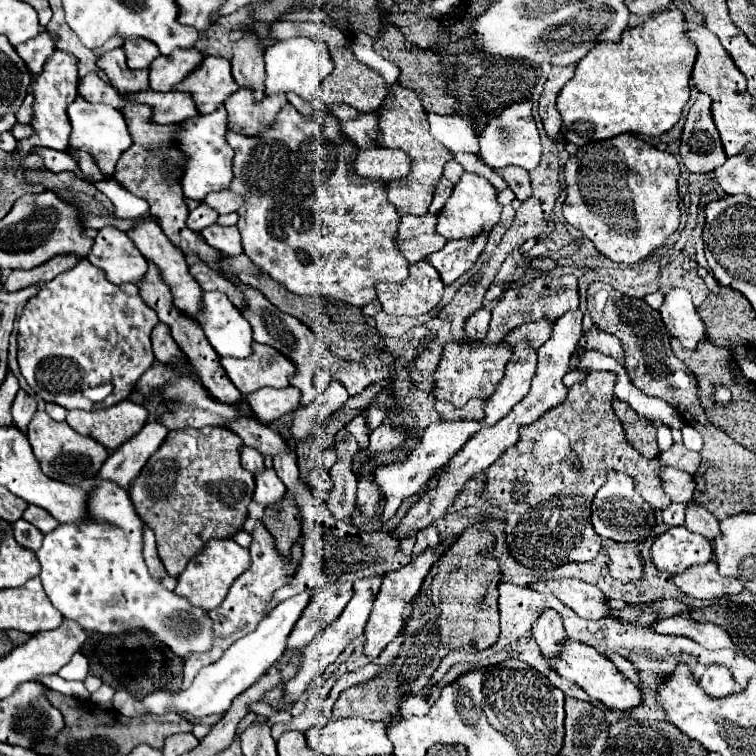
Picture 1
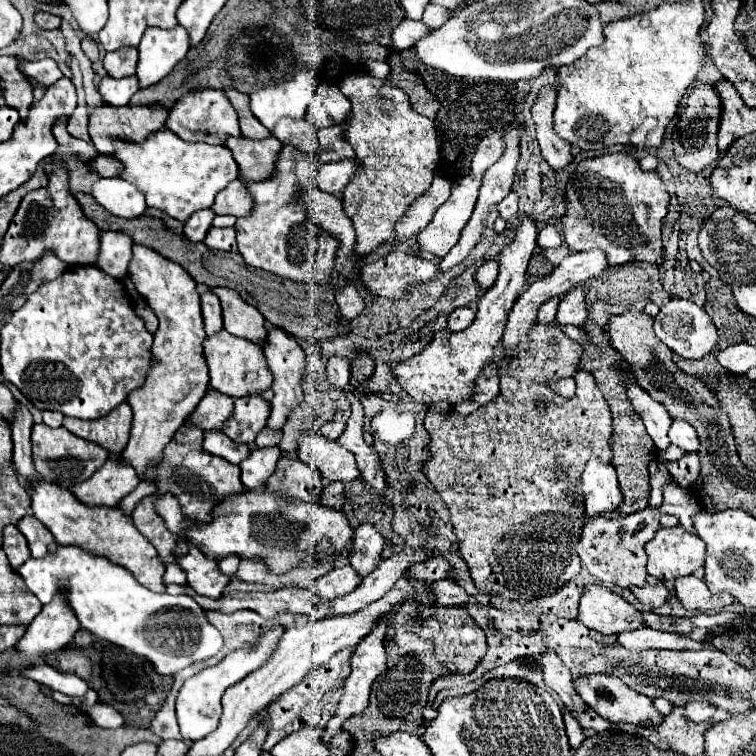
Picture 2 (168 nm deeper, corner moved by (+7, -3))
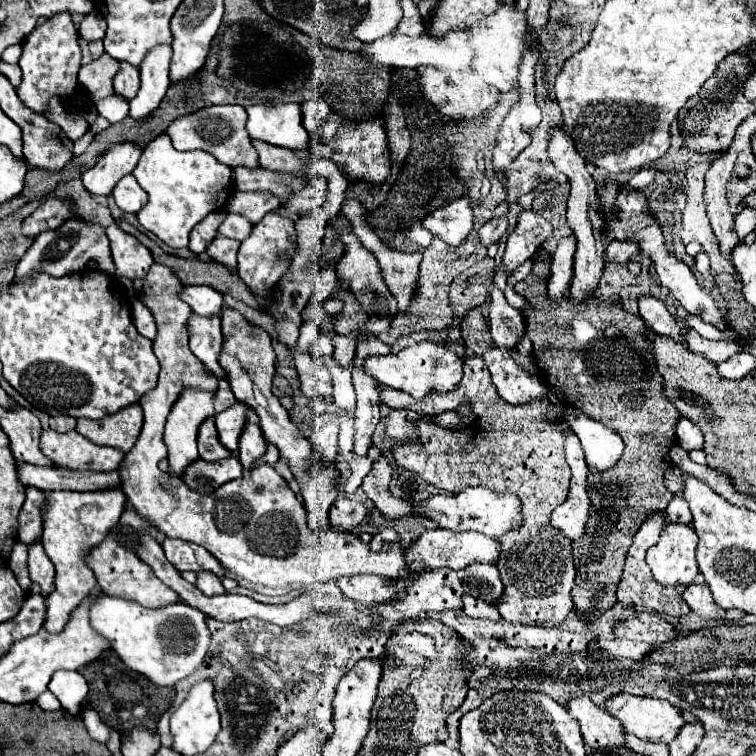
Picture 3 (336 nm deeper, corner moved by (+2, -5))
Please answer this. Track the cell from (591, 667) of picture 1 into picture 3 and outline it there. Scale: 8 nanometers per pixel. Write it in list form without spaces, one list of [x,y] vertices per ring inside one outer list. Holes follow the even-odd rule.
[[[620,693],[620,695],[612,697],[608,701],[606,711],[612,717],[616,717],[616,719],[622,721],[626,733],[636,735],[636,737],[646,739],[646,741],[658,741],[658,743],[670,743],[670,741],[674,741],[674,737],[678,735],[678,731],[686,723],[684,717],[682,717],[682,709],[670,705],[668,701],[648,699],[648,697],[636,697],[636,695],[628,695],[628,693]]]

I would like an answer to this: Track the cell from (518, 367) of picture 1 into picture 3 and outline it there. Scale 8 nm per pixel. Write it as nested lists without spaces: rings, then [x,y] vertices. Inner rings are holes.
[[[610,241],[608,249],[606,249],[606,255],[612,263],[628,263],[630,257],[634,257],[638,253],[638,243],[632,243],[632,241]]]

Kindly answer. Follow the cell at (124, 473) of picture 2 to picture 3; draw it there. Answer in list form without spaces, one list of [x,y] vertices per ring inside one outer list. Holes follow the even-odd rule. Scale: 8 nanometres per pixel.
[[[120,489],[108,491],[50,491],[42,503],[42,545],[46,555],[56,567],[56,589],[46,601],[46,621],[44,629],[50,633],[60,633],[70,619],[70,613],[78,603],[98,587],[94,573],[86,565],[84,557],[98,543],[104,541],[108,531],[118,523],[126,507],[126,495]]]

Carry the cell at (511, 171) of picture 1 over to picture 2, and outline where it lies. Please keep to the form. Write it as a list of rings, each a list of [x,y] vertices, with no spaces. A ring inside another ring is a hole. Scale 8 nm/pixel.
[[[511,191],[499,205],[497,205],[497,211],[501,217],[505,219],[511,219],[515,213],[517,213],[517,203],[519,203],[519,195],[515,191]]]

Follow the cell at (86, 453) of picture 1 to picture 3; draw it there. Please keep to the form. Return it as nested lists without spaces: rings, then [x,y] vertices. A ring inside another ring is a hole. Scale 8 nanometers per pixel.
[[[48,429],[40,437],[40,449],[58,467],[78,471],[114,471],[124,457],[120,449],[96,445],[82,437],[78,431],[56,433]]]

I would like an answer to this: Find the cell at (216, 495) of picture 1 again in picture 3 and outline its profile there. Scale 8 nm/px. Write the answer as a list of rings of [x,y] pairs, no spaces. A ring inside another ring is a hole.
[[[226,457],[222,461],[194,461],[186,471],[184,471],[184,481],[190,489],[198,491],[198,493],[212,493],[216,491],[220,485],[242,477],[244,467],[238,461],[238,457]]]

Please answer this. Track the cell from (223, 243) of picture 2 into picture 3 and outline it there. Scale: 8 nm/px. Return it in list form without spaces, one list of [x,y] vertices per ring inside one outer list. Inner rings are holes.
[[[218,235],[218,237],[210,243],[206,255],[208,255],[212,261],[218,261],[220,265],[224,265],[226,269],[230,269],[230,271],[234,273],[234,269],[236,269],[236,253],[238,253],[238,247],[240,247],[240,241]]]

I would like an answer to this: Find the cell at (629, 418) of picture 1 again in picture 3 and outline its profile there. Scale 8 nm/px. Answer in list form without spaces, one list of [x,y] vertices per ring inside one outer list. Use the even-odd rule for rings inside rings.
[[[530,283],[530,287],[524,291],[524,299],[530,303],[530,309],[522,311],[526,321],[526,335],[534,345],[532,355],[542,381],[550,387],[558,387],[566,405],[580,409],[586,417],[602,421],[620,433],[626,445],[624,455],[618,459],[614,469],[608,469],[602,475],[594,473],[594,469],[588,471],[586,491],[590,493],[592,511],[586,523],[586,537],[582,537],[582,541],[572,541],[576,567],[576,585],[572,589],[574,611],[582,621],[594,623],[616,603],[616,587],[634,533],[638,533],[642,521],[646,521],[650,513],[664,513],[666,505],[674,497],[664,485],[664,473],[674,465],[668,451],[670,445],[676,443],[676,423],[680,413],[664,397],[664,381],[658,373],[652,345],[646,335],[648,327],[638,315],[626,313],[622,305],[614,301],[594,299],[594,295],[574,305],[574,301],[570,301],[570,287],[566,289],[566,297],[562,297],[562,301],[550,301],[546,283]]]

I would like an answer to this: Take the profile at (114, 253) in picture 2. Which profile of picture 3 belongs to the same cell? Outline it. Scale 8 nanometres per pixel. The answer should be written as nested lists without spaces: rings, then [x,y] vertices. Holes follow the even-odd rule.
[[[112,223],[108,229],[108,239],[110,239],[110,249],[112,249],[112,259],[116,265],[116,275],[118,277],[128,277],[128,279],[138,279],[144,277],[150,269],[152,253],[130,233],[124,233],[118,229],[116,223]]]

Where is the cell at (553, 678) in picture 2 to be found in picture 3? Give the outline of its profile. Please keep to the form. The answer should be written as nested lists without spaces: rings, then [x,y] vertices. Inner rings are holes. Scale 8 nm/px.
[[[574,697],[568,701],[568,713],[578,719],[582,737],[592,751],[626,747],[626,733],[622,723],[610,713],[598,709],[588,697]]]

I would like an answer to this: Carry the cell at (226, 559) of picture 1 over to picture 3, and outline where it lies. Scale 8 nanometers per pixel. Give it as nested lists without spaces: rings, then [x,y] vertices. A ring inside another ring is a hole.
[[[200,571],[198,573],[196,587],[204,595],[222,595],[222,593],[226,593],[226,589],[222,587],[222,581],[218,577],[214,577],[214,573],[210,573],[210,571]]]

